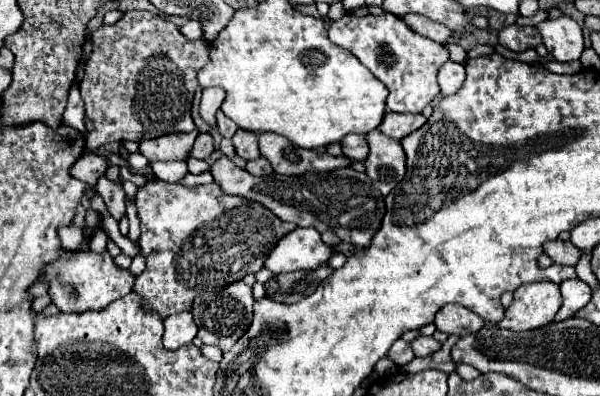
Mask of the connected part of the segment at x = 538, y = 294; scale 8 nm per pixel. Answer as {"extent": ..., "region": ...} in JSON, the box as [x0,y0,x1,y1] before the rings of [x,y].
{"extent":[495,281,561,331],"region":[[[543,281],[537,285],[521,285],[513,293],[513,303],[505,309],[505,317],[495,323],[499,329],[533,331],[555,321],[561,307],[559,285]]]}

